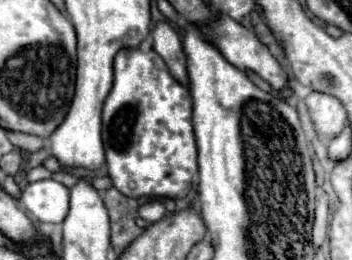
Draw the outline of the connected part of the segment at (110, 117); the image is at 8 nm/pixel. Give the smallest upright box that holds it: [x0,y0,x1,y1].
[102,48,198,200]

